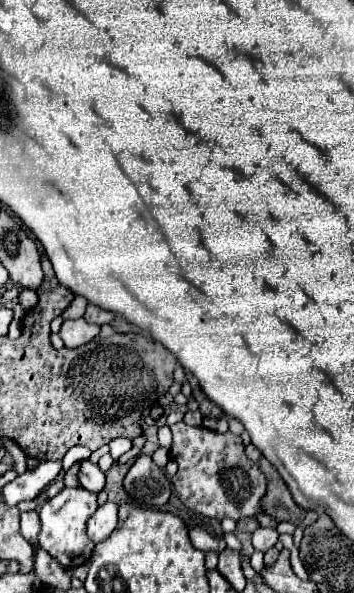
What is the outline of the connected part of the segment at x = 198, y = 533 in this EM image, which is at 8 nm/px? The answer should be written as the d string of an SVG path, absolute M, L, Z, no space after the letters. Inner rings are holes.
M199 526L189 530L189 537L192 545L205 553L207 551L215 551L219 554L226 547L223 538L212 536Z

